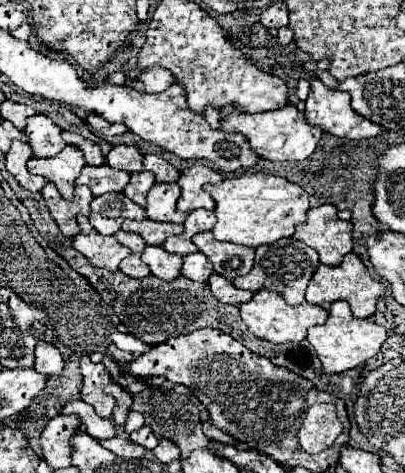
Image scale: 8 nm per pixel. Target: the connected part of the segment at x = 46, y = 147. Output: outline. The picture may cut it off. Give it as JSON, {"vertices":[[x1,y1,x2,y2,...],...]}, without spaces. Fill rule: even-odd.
{"vertices":[[41,114,31,116,29,124,23,132,29,138,29,146,33,148,35,156,49,158,49,156,59,154,67,146,61,138,59,126,55,126,55,122,51,118,41,116]]}

